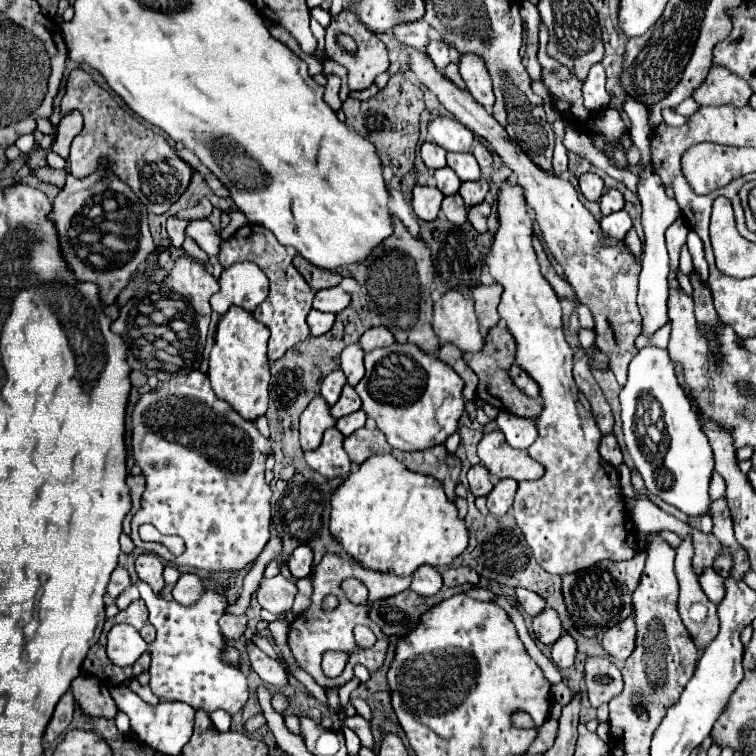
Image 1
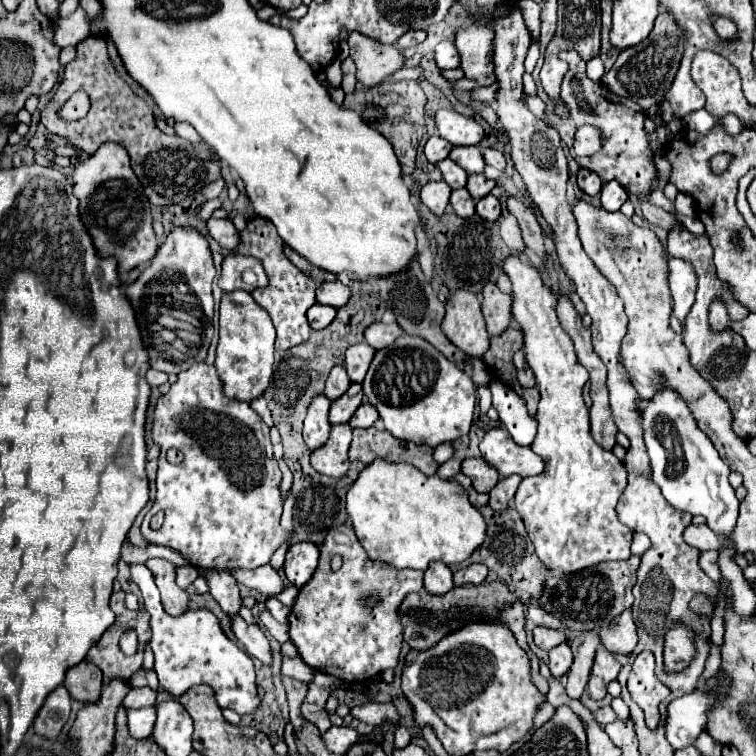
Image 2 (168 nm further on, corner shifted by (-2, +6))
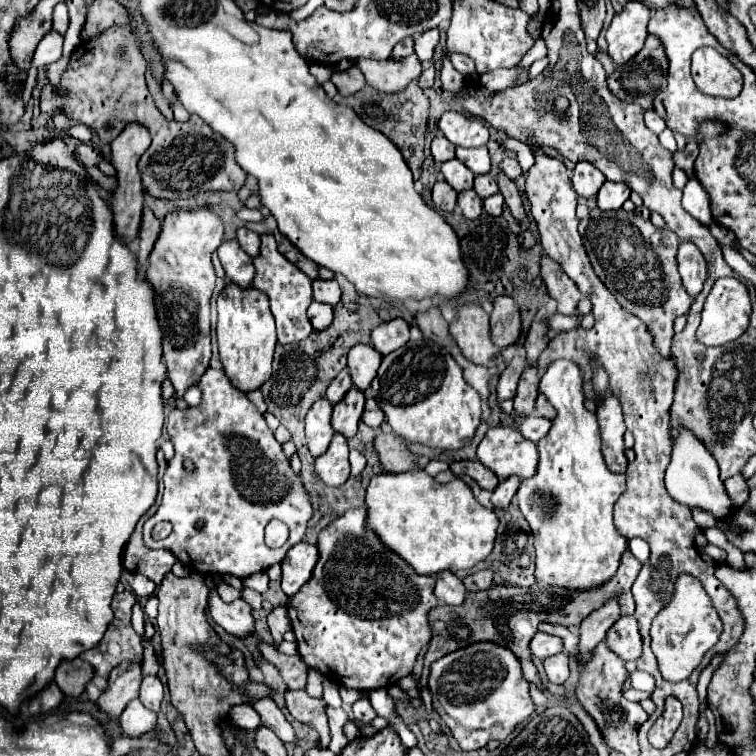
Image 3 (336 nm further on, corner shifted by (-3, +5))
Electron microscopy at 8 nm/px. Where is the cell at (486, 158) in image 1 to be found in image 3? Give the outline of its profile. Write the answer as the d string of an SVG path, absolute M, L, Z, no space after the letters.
M506 157L506 159L502 159L500 169L502 169L510 179L516 179L518 175L522 175L522 169L520 169L520 165L518 165L518 161L516 161L514 157Z

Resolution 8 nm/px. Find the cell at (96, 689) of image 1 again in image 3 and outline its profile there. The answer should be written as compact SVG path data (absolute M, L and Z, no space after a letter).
M80 657L74 661L66 661L56 669L56 685L64 691L68 697L80 697L86 689L86 685L94 677L94 667Z

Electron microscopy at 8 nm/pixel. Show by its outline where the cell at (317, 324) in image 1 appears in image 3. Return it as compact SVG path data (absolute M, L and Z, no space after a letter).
M314 301L314 303L308 307L308 317L310 317L312 327L318 329L318 331L326 329L326 327L332 323L332 319L334 319L332 307L326 305L326 303L318 303L318 301Z

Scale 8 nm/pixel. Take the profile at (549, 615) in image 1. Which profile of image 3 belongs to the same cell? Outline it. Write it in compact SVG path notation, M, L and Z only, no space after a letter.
M536 633L530 641L530 649L536 657L540 659L546 659L550 655L556 655L560 651L564 651L564 645L562 645L562 639L560 637L554 637L554 635L548 635L548 633Z

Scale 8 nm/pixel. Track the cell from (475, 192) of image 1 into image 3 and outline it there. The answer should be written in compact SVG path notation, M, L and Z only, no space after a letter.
M486 173L486 175L476 175L476 179L474 179L474 191L478 193L478 197L486 199L486 197L498 193L498 183L496 183L496 179L494 179L492 175L488 175L488 173Z

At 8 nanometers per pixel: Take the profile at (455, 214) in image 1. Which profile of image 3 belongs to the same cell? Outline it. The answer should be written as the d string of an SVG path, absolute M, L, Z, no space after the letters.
M474 189L458 193L458 207L466 219L478 219L482 213L482 199L476 195Z

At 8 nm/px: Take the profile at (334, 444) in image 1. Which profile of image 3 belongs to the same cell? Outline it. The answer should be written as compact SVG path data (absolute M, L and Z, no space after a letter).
M334 433L328 451L322 457L316 457L316 475L330 487L340 487L348 481L350 463L348 463L348 441L344 435Z

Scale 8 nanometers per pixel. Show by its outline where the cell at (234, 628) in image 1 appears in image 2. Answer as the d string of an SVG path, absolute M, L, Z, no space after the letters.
M199 570L199 574L207 576L209 594L217 600L221 610L227 614L237 614L241 606L241 596L235 578L225 570Z

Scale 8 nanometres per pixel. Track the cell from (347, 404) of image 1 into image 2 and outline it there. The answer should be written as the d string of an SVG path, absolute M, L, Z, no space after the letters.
M351 384L349 390L341 398L331 402L329 422L331 424L345 424L345 422L349 422L349 418L355 414L355 410L361 404L361 398L363 398L361 384Z

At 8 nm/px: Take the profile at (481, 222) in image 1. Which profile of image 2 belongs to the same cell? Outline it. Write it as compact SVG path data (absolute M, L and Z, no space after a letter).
M487 194L485 198L477 200L477 214L483 218L483 220L489 220L489 222L495 222L501 214L501 202L493 196L493 194Z

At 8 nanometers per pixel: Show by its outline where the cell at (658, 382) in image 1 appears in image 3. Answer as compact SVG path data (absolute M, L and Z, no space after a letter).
M682 427L676 437L672 437L672 455L670 455L670 463L668 463L664 481L666 481L668 495L676 503L690 507L690 509L702 509L710 513L716 521L726 519L734 511L734 505L720 479L718 461L710 455L704 443L690 429L686 431L686 427Z

